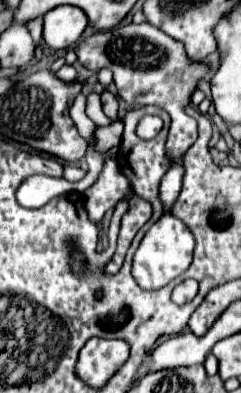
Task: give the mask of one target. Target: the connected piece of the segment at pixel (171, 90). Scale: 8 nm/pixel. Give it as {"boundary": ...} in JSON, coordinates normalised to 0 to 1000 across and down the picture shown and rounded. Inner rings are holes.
{"boundary":[[[544,59],[519,69],[477,69],[461,79],[386,84],[378,94],[311,115],[311,135],[328,160],[378,181],[411,181],[427,170],[461,176],[485,242],[519,262],[577,272],[660,267],[710,293],[718,349],[693,349],[693,399],[718,410],[718,420],[668,461],[668,506],[685,522],[710,527],[743,496],[759,450],[751,394],[809,364],[817,349],[817,318],[784,313],[793,303],[759,277],[784,267],[793,237],[809,232],[817,206],[834,206],[834,196],[859,186],[859,170],[842,160],[801,160],[743,104],[718,104],[701,89],[685,89],[627,59]]]}

